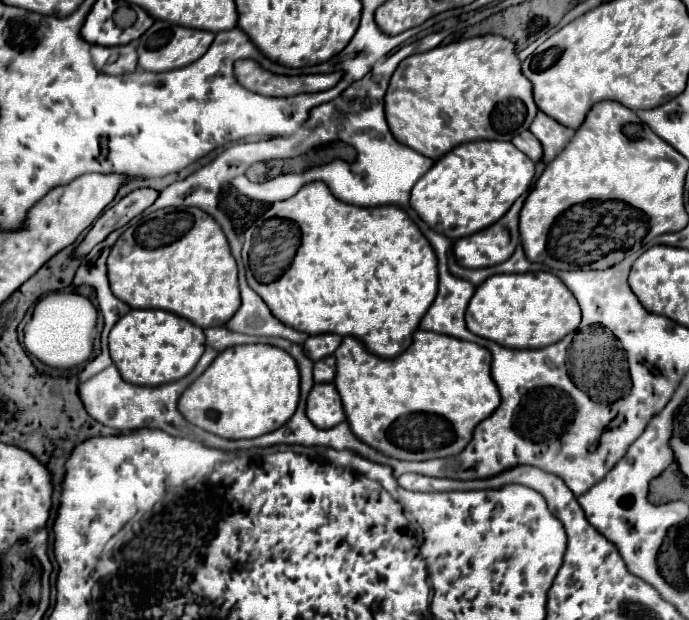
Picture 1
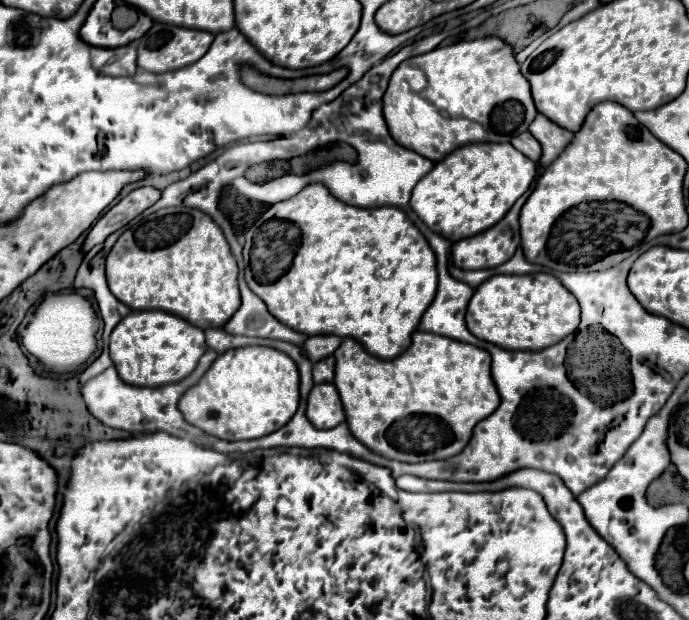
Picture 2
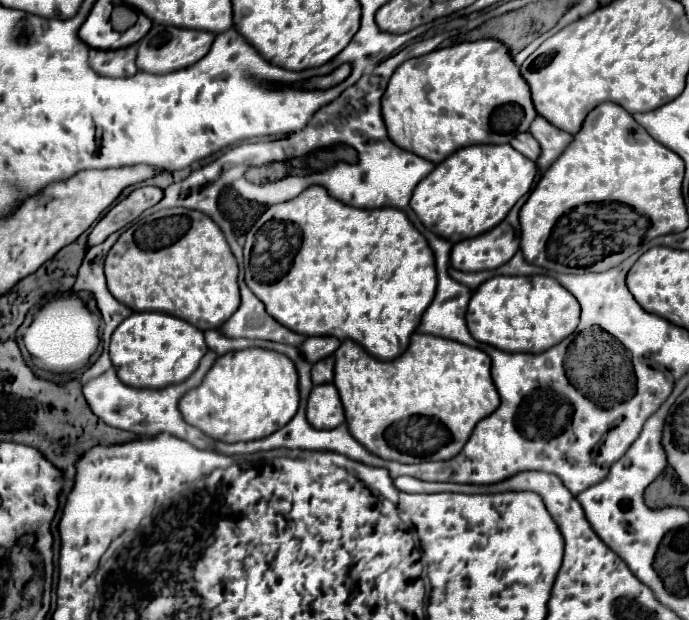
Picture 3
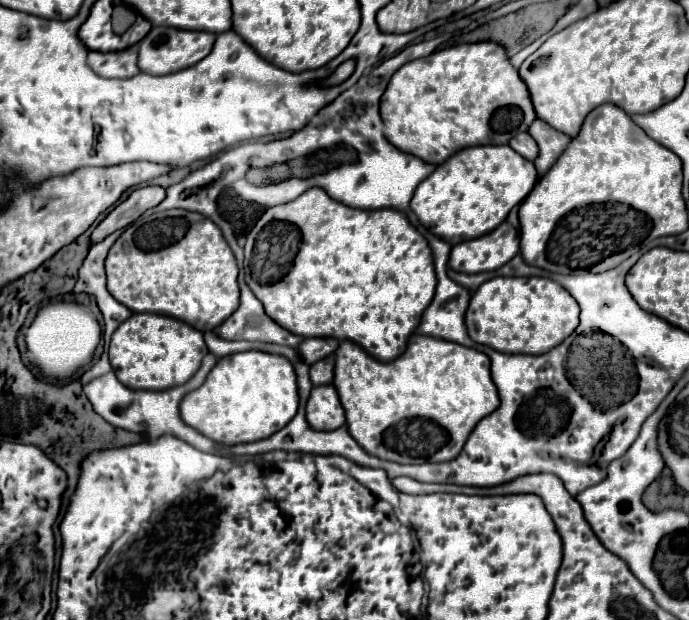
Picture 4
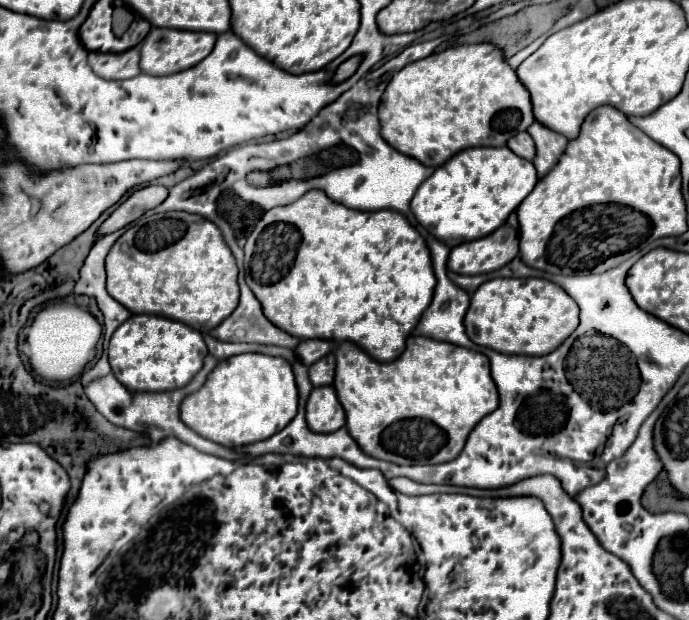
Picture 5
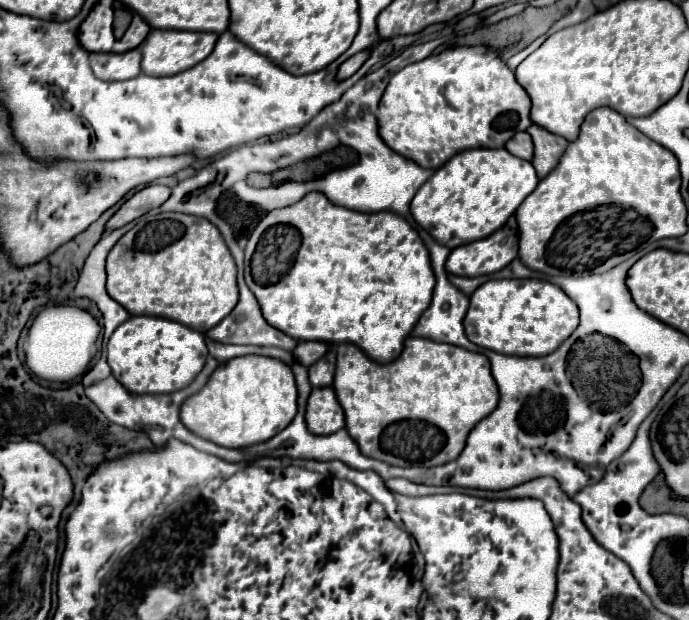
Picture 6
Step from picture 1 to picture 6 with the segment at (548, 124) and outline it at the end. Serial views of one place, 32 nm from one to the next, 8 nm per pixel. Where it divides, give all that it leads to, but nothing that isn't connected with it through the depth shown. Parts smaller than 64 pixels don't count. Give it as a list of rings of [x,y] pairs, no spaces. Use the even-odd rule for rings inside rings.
[[[530,126],[528,134],[534,140],[534,158],[532,158],[532,166],[536,168],[538,178],[544,178],[552,172],[552,168],[558,164],[560,156],[564,154],[568,142],[562,136],[550,134],[544,128],[538,126]]]

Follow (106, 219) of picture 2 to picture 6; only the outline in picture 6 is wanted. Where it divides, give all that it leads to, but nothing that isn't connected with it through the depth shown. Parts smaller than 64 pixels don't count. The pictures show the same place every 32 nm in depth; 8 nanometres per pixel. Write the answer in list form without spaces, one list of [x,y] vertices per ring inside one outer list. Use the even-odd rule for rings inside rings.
[[[146,186],[150,190],[138,190],[130,200],[126,200],[122,204],[122,208],[108,220],[106,230],[116,230],[136,218],[140,218],[142,214],[158,208],[164,204],[164,200],[168,200],[168,196],[172,194],[172,190],[168,186]]]

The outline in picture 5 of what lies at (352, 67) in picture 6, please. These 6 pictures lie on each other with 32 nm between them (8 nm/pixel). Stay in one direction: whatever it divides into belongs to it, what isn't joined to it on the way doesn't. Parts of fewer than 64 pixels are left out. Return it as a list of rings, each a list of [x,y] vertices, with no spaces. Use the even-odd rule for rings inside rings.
[[[356,55],[343,62],[336,70],[332,83],[341,83],[351,77],[359,67],[361,55]]]

